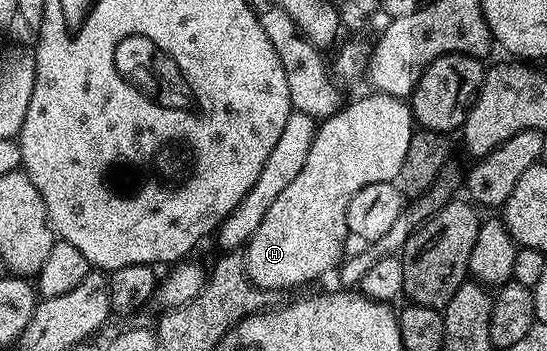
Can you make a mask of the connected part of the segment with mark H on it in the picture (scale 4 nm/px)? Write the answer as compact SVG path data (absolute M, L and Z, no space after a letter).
M345 104L334 116L317 125L302 172L298 172L282 196L270 204L262 216L262 224L258 224L258 232L254 232L246 244L244 267L253 286L281 292L312 282L327 270L335 271L346 254L344 241L350 238L346 228L346 204L350 204L350 196L366 188L366 184L395 182L402 168L402 152L396 156L378 156L384 152L364 150L364 154L358 156L354 128L348 126L350 116L352 112L346 112Z

